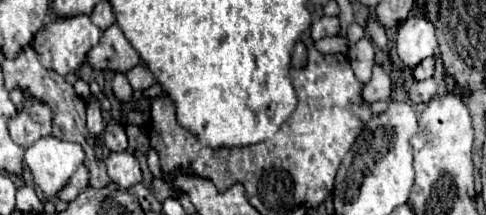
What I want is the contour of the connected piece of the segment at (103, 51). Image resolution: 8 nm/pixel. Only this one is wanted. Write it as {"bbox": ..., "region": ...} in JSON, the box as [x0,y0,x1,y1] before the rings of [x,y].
{"bbox":[88,23,140,73],"region":[[[114,23],[110,29],[102,33],[100,43],[88,53],[88,63],[94,69],[128,73],[132,67],[140,63],[140,55],[124,37],[122,29]]]}

